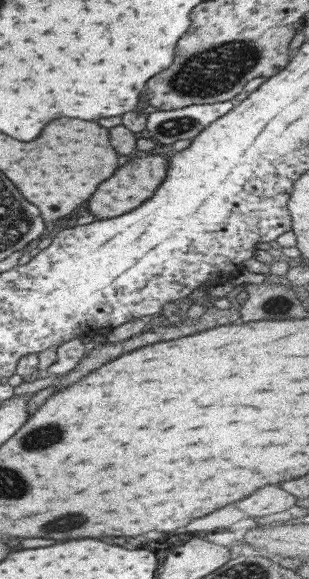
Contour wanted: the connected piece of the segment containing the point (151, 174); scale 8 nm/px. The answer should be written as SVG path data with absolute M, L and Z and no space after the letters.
M151 154L142 157L134 157L126 162L126 166L118 168L108 180L100 182L94 194L88 198L88 214L96 218L114 218L125 214L127 211L137 208L142 202L154 195L154 190L166 176L168 156Z

